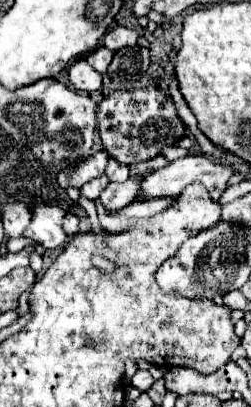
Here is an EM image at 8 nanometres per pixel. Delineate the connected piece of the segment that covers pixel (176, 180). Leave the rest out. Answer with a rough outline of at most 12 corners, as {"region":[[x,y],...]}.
{"region":[[189,155],[143,181],[145,199],[179,195],[189,183],[203,183],[219,201],[231,165]]}

